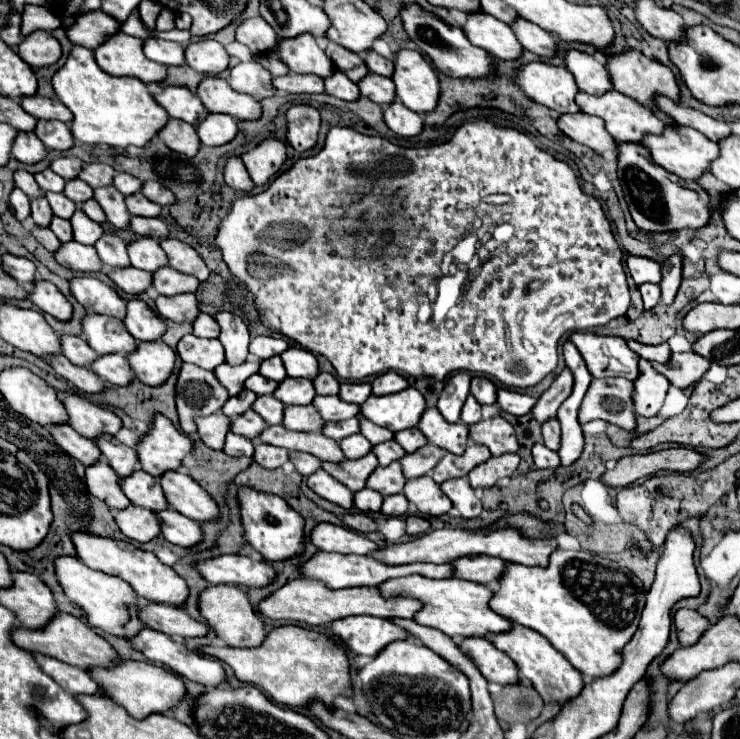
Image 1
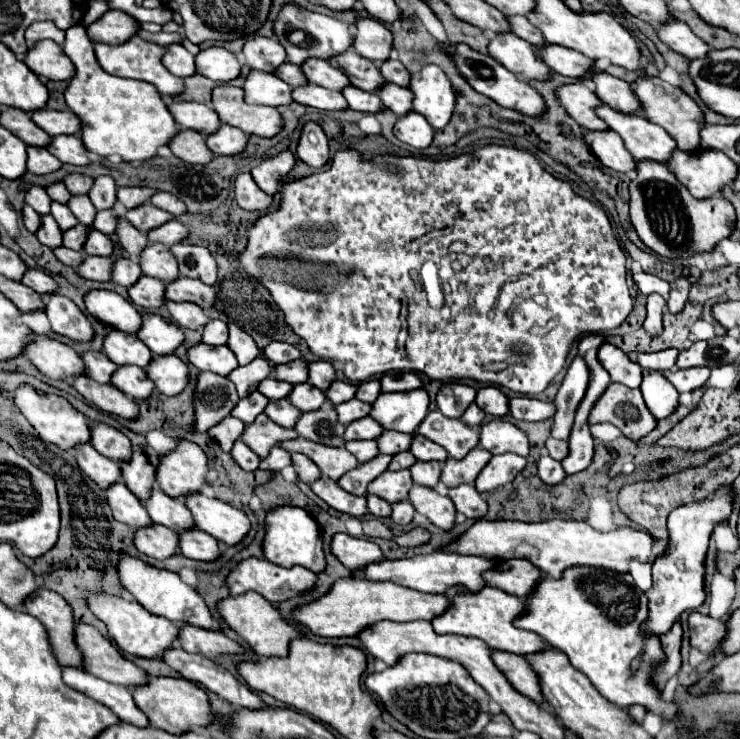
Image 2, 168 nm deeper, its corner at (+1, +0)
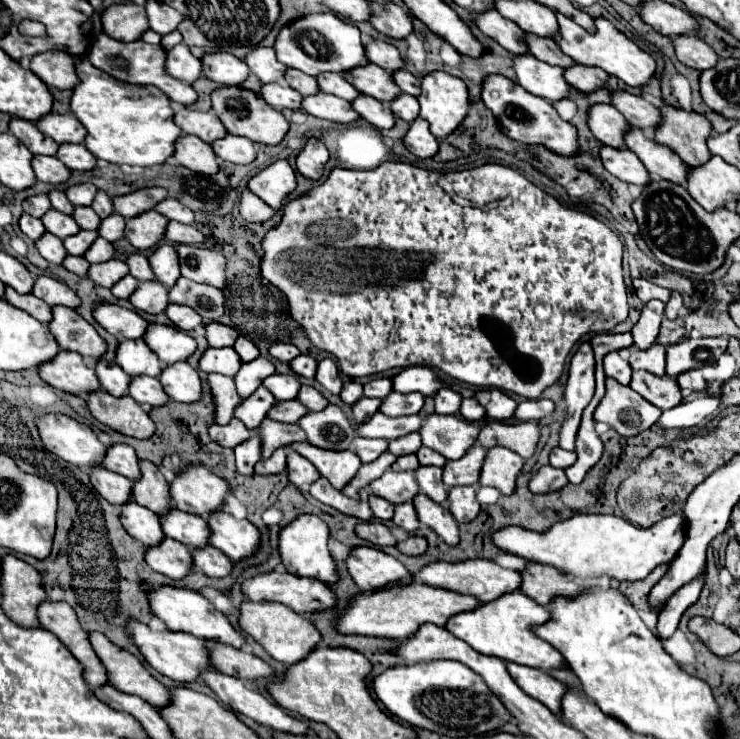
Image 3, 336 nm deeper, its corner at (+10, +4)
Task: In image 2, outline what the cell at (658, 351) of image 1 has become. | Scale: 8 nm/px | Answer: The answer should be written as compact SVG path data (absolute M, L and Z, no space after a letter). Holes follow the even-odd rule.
M669 348L669 350L661 350L661 352L653 352L653 354L645 354L645 352L629 352L629 358L637 364L641 364L641 368L649 368L649 370L669 370L673 368L675 360L677 360L679 350L677 348Z

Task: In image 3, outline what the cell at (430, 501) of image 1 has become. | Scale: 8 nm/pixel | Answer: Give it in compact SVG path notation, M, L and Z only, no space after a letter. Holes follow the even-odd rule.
M418 494L414 498L414 508L418 512L420 522L428 524L448 546L456 546L460 542L458 536L458 522L454 520L454 516L450 514L450 510L446 510L444 506L436 504L434 500L430 500L424 494Z

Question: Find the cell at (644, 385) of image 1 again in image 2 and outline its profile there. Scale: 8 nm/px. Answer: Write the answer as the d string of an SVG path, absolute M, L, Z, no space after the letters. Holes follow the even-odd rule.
M643 370L641 392L643 392L643 398L645 398L645 404L647 404L649 412L657 420L669 416L677 406L679 392L669 384L669 380L661 372Z

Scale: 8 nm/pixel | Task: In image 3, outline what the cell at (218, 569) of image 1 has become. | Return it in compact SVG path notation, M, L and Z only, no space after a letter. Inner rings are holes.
M270 572L270 574L262 574L256 578L250 578L242 584L244 594L252 600L252 602L280 602L296 612L304 612L304 614L314 614L314 612L322 612L322 610L330 610L336 606L338 598L332 592L332 588L328 588L326 584L322 584L320 580L314 578L300 578L288 572Z

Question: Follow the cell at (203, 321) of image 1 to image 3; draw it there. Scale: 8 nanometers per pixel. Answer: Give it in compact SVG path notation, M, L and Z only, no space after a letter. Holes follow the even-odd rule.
M208 324L206 326L206 338L208 338L208 344L214 346L214 348L224 348L224 346L234 346L234 340L238 338L238 332L230 326L224 326L224 324Z

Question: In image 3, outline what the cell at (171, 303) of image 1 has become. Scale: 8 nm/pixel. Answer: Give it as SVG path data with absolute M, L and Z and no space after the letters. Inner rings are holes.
M170 304L166 308L166 314L168 318L174 322L176 328L182 328L184 332L190 332L194 330L198 324L202 324L202 318L198 312L194 312L192 308L188 306L178 306L178 304Z

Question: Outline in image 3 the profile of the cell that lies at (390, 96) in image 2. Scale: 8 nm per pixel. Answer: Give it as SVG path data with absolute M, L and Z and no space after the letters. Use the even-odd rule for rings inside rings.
M400 94L398 98L394 98L394 100L390 102L390 108L392 108L392 112L394 112L398 118L402 118L404 122L414 122L414 120L418 118L418 114L420 114L420 104L418 104L418 100L416 100L414 96L410 96L410 94Z

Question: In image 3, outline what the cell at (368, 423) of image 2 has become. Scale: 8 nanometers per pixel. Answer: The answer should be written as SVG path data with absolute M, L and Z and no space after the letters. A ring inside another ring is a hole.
M378 412L366 424L358 426L358 436L396 440L410 432L418 432L420 426L422 426L422 418L418 414L402 416L402 418L388 418L388 416L382 416L382 412Z

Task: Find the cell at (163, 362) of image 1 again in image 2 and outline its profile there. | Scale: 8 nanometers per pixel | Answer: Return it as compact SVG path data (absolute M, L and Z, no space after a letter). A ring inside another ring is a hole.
M175 354L161 356L151 360L151 366L145 368L147 376L153 380L155 388L165 396L177 396L187 384L187 364Z

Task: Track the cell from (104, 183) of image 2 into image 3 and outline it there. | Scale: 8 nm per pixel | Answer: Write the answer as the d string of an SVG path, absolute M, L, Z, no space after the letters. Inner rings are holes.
M98 192L98 194L96 194L96 198L94 198L94 202L92 202L92 208L94 208L94 212L96 212L100 218L114 214L112 200L110 200L104 192Z

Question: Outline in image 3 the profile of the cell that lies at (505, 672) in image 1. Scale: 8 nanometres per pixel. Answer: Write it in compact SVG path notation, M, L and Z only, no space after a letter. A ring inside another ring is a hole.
M508 664L508 672L514 678L514 682L532 698L536 698L538 702L542 702L544 706L548 706L558 718L562 714L560 708L560 700L566 694L566 686L560 684L560 680L552 678L548 672L536 670L536 668L528 668L528 666L520 666L520 664Z

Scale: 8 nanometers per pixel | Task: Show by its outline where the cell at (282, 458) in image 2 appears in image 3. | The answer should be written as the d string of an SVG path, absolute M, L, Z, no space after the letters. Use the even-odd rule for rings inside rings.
M278 448L272 454L272 458L260 460L256 464L256 474L268 476L268 474L280 474L280 472L286 472L286 452L284 452L284 448Z

